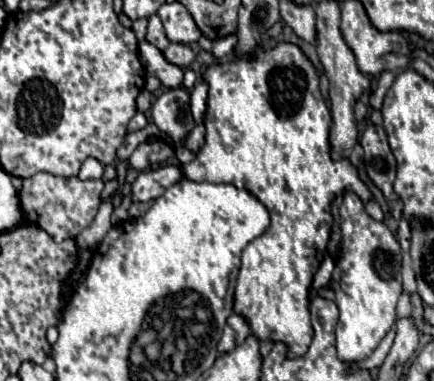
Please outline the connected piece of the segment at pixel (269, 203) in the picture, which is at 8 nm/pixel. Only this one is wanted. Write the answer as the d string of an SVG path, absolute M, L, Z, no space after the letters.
M278 43L270 51L258 51L252 59L226 59L206 69L208 107L204 117L206 143L192 163L182 165L184 177L190 181L230 183L252 193L270 213L270 229L248 243L242 251L242 265L236 283L234 313L242 315L258 341L282 341L288 347L286 357L296 359L308 351L312 341L310 325L310 285L320 267L330 241L332 213L330 201L345 190L356 193L364 203L373 200L366 185L358 179L348 159L330 159L328 131L332 125L330 111L320 95L314 65L306 55L290 43Z

